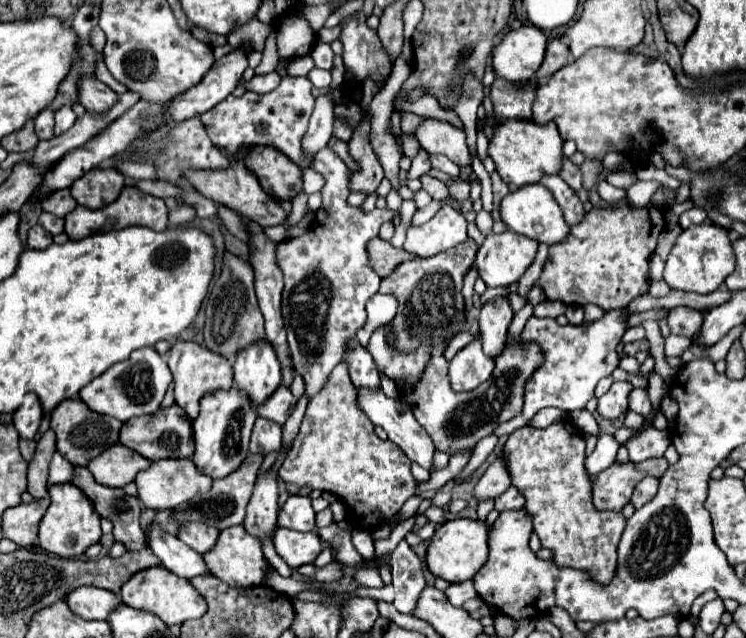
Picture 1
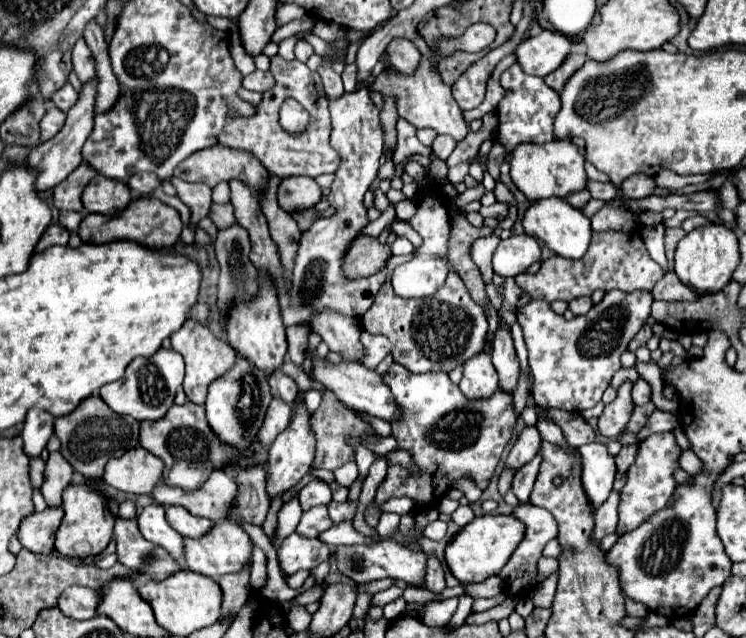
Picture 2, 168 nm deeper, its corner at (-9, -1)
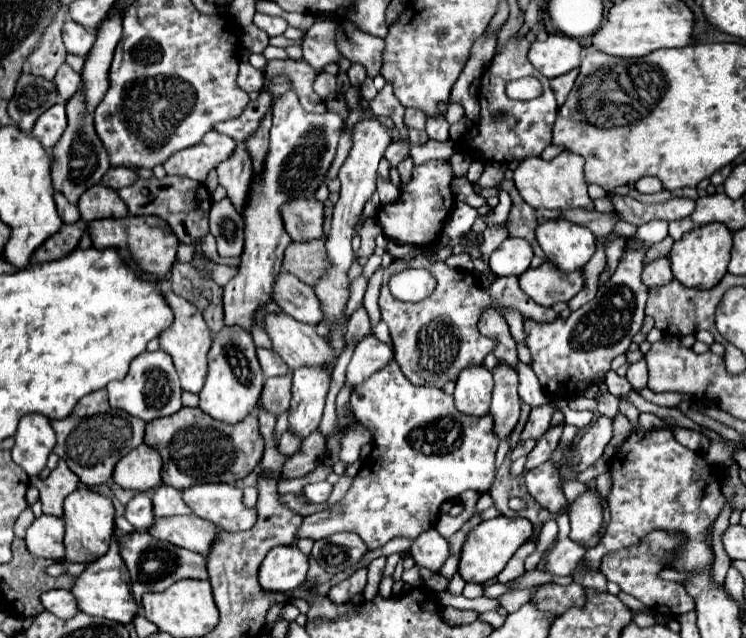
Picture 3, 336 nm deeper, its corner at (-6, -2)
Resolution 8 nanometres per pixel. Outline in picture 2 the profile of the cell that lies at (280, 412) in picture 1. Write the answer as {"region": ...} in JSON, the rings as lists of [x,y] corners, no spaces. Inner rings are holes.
{"region":[[[277,370],[269,376],[269,386],[271,386],[271,396],[273,398],[281,398],[283,402],[289,402],[289,404],[293,404],[293,400],[297,398],[295,380],[289,378],[287,374],[283,374],[281,370]]]}

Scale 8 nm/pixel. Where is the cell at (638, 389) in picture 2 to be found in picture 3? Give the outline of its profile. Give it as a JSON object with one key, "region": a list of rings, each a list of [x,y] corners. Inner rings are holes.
{"region":[[[640,359],[638,363],[630,365],[628,373],[626,373],[628,383],[638,389],[638,387],[646,387],[646,379],[648,379],[648,369],[646,369],[646,359]]]}

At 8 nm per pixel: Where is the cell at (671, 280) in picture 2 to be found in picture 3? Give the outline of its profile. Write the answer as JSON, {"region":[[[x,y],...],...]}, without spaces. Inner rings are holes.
{"region":[[[660,257],[660,259],[654,259],[654,261],[644,265],[644,271],[642,271],[644,285],[660,287],[660,285],[670,283],[672,279],[674,277],[672,277],[672,271],[670,271],[670,259],[668,257]]]}

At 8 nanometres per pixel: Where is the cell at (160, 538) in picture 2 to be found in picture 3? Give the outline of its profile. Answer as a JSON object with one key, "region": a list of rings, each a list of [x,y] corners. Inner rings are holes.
{"region":[[[138,493],[134,499],[128,501],[124,517],[138,529],[138,531],[146,531],[152,521],[154,521],[154,513],[152,513],[152,499],[146,493]]]}

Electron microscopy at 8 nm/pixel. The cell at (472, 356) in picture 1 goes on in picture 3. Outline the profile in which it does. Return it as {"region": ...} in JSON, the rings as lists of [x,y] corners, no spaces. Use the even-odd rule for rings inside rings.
{"region":[[[468,367],[462,371],[462,375],[456,381],[454,391],[454,405],[458,411],[470,417],[484,417],[490,409],[490,397],[492,397],[492,373],[478,367]]]}

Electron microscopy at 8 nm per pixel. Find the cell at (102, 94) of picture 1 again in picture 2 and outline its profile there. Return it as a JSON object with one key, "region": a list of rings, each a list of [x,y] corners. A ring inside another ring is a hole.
{"region":[[[83,38],[77,40],[77,46],[73,48],[73,70],[79,76],[81,84],[87,84],[95,78],[95,60]]]}

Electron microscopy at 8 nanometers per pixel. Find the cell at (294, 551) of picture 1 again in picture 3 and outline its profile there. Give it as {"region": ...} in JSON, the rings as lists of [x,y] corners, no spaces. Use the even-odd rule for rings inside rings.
{"region":[[[296,545],[274,547],[260,565],[258,583],[264,591],[288,593],[304,583],[308,557]]]}

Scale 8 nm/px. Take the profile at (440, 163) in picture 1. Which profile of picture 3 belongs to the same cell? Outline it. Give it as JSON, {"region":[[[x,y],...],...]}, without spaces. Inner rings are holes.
{"region":[[[426,119],[426,133],[434,141],[448,141],[448,123],[446,119]]]}

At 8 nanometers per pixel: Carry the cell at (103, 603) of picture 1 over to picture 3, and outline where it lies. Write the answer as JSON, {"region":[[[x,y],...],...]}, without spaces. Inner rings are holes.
{"region":[[[52,589],[48,593],[42,593],[42,607],[60,619],[70,619],[74,613],[78,613],[76,599],[66,589]]]}

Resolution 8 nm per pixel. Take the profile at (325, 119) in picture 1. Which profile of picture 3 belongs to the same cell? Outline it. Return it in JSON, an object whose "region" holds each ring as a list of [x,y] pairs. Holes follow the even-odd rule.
{"region":[[[316,21],[302,39],[304,59],[320,73],[324,65],[334,63],[340,59],[340,51],[336,49],[336,35],[338,25],[332,21]]]}

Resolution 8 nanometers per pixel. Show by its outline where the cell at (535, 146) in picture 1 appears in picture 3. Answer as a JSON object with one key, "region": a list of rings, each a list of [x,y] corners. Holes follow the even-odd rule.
{"region":[[[562,151],[552,161],[544,161],[540,157],[524,159],[514,171],[514,185],[520,191],[522,199],[534,209],[552,209],[552,211],[566,211],[566,209],[592,211],[594,209],[594,203],[586,191],[584,161],[580,155],[568,153],[568,151]]]}

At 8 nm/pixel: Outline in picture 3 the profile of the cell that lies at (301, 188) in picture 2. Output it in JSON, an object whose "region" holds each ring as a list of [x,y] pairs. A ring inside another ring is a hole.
{"region":[[[292,199],[282,207],[282,219],[292,241],[310,241],[324,237],[322,203],[312,199]]]}

